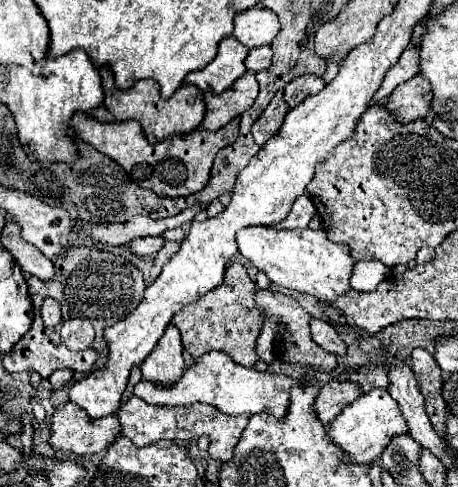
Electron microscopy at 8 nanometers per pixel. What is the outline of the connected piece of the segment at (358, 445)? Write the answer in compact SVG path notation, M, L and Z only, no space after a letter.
M375 388L371 392L365 392L327 426L327 436L333 440L333 444L341 446L341 450L349 454L349 462L367 462L367 464L379 458L383 448L387 448L389 440L401 434L407 434L407 422L397 402L385 388Z

